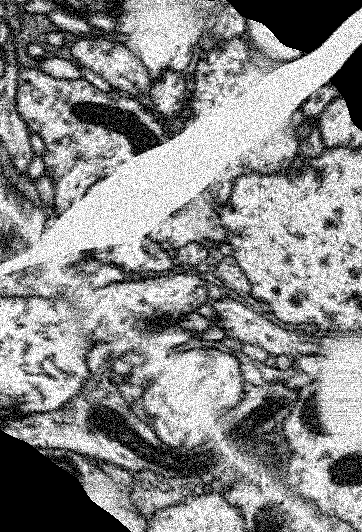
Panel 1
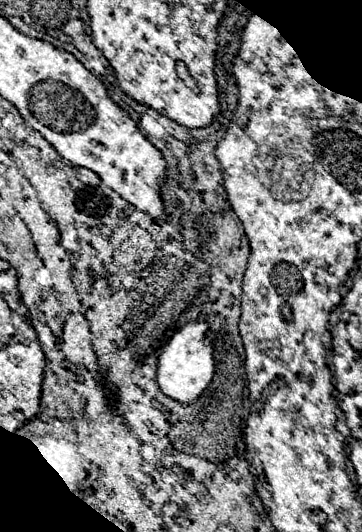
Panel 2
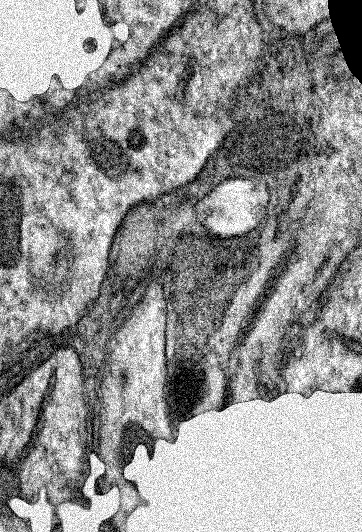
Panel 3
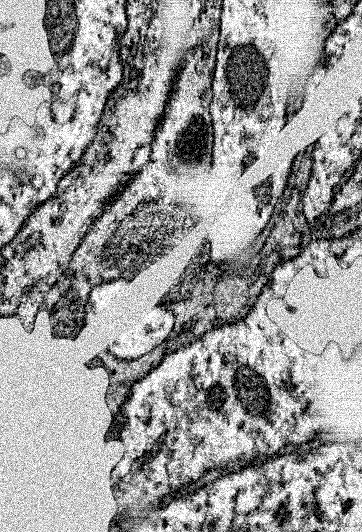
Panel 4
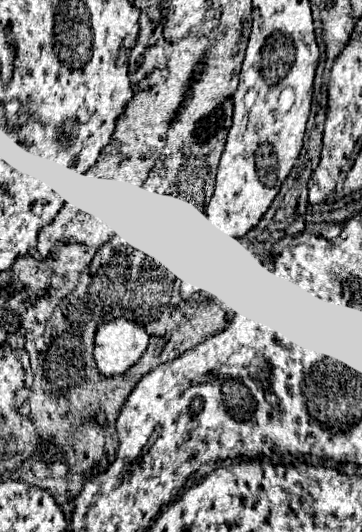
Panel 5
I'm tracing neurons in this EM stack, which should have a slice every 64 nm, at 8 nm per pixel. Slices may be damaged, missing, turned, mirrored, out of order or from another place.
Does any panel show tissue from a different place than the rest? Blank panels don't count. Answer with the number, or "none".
1

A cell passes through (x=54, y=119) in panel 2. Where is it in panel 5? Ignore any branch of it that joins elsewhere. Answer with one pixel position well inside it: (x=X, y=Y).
(x=282, y=48)

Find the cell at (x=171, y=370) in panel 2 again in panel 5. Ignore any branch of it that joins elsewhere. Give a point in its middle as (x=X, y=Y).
(x=120, y=345)

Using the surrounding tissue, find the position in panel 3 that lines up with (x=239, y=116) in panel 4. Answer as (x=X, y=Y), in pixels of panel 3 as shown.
(x=137, y=422)

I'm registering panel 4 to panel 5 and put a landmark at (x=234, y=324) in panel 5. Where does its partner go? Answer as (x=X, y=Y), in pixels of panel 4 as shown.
(x=259, y=313)

